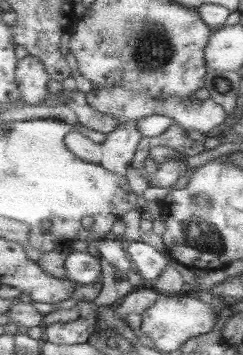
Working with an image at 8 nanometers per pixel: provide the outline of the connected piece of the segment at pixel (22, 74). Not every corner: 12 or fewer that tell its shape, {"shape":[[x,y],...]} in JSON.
{"shape":[[41,58],[19,60],[17,80],[23,102],[49,104],[53,80]]}

